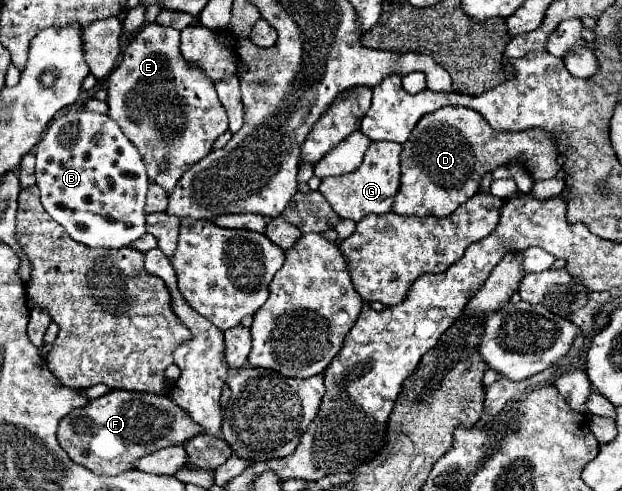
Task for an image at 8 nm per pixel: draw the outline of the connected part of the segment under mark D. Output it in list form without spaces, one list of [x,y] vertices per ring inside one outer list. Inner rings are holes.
[[[447,106],[435,110],[433,114],[427,114],[417,122],[409,140],[403,144],[401,188],[395,196],[391,210],[395,214],[405,214],[405,216],[437,216],[437,218],[449,216],[463,202],[467,202],[473,194],[479,192],[479,182],[485,174],[491,174],[499,166],[511,166],[511,164],[525,166],[535,182],[545,178],[555,178],[559,172],[559,162],[555,156],[555,146],[551,144],[551,136],[543,134],[543,130],[539,128],[527,132],[495,132],[479,112],[463,106]]]

